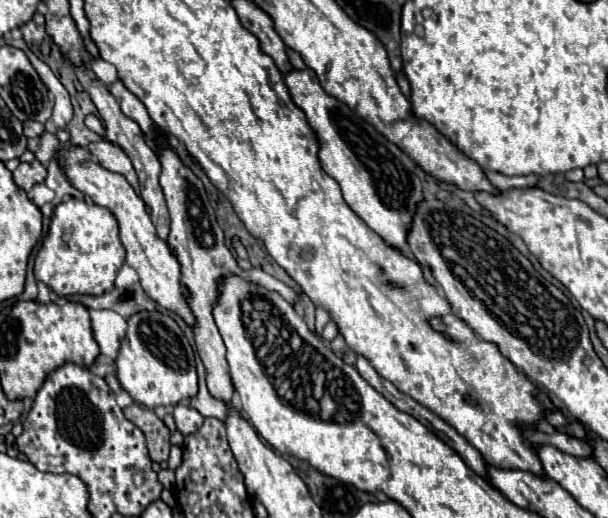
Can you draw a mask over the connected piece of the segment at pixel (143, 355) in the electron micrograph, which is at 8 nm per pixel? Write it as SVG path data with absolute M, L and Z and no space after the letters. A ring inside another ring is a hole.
M139 311L133 317L129 317L129 329L125 339L121 341L115 367L117 367L117 379L121 387L133 397L135 403L147 409L153 409L159 405L175 405L179 401L187 401L197 395L197 371L195 371L193 349L187 337L183 335L181 327L169 315L163 315L159 311Z

